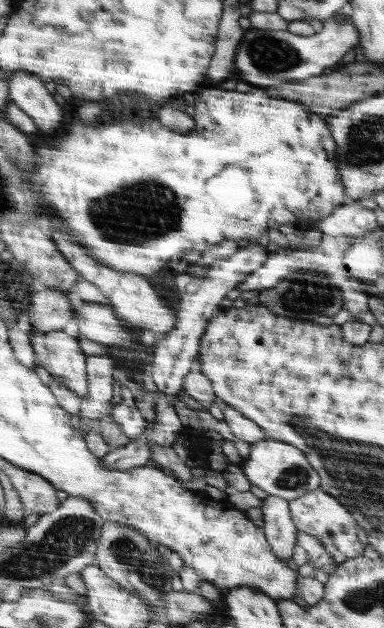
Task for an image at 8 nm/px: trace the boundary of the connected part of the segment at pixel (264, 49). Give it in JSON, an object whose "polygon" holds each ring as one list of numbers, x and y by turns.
{"polygon":[[349,19,341,22,324,22,322,31,312,36,296,35,289,31,261,30,251,28,244,36,236,51,235,70,246,82,260,86,278,86,290,80,322,75,326,67,332,67,342,60,346,52,359,44,359,32]]}

